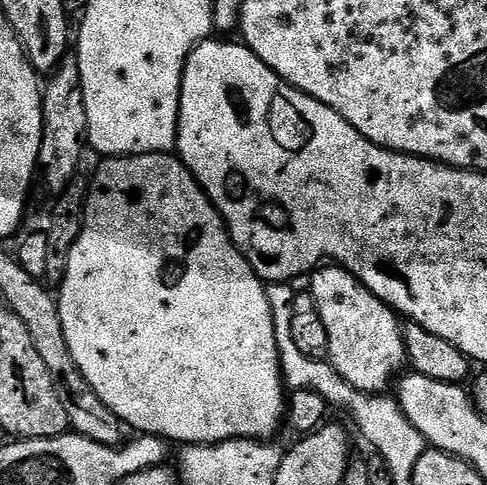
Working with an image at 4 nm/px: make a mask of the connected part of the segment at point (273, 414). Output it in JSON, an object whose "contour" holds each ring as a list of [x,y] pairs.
{"contour":[[[176,153],[172,154],[136,154],[130,158],[105,158],[102,166],[94,172],[93,178],[89,182],[89,198],[85,201],[85,226],[79,232],[79,240],[75,240],[75,248],[71,248],[71,256],[67,260],[67,272],[65,278],[59,284],[59,297],[57,298],[57,307],[59,316],[63,320],[63,336],[67,336],[67,348],[71,348],[71,356],[79,368],[79,372],[91,384],[95,396],[107,404],[107,408],[118,418],[126,427],[134,426],[137,432],[145,436],[155,438],[164,438],[170,443],[176,444],[214,444],[225,442],[229,439],[248,438],[258,440],[269,440],[273,437],[280,426],[283,426],[283,419],[287,414],[287,387],[284,378],[281,377],[281,361],[279,360],[279,350],[275,340],[273,313],[269,304],[269,292],[266,283],[251,268],[251,264],[243,256],[243,252],[233,243],[233,237],[230,236],[225,221],[221,219],[221,214],[214,208],[211,199],[203,192],[200,184],[193,179],[193,174],[189,171]]]}

